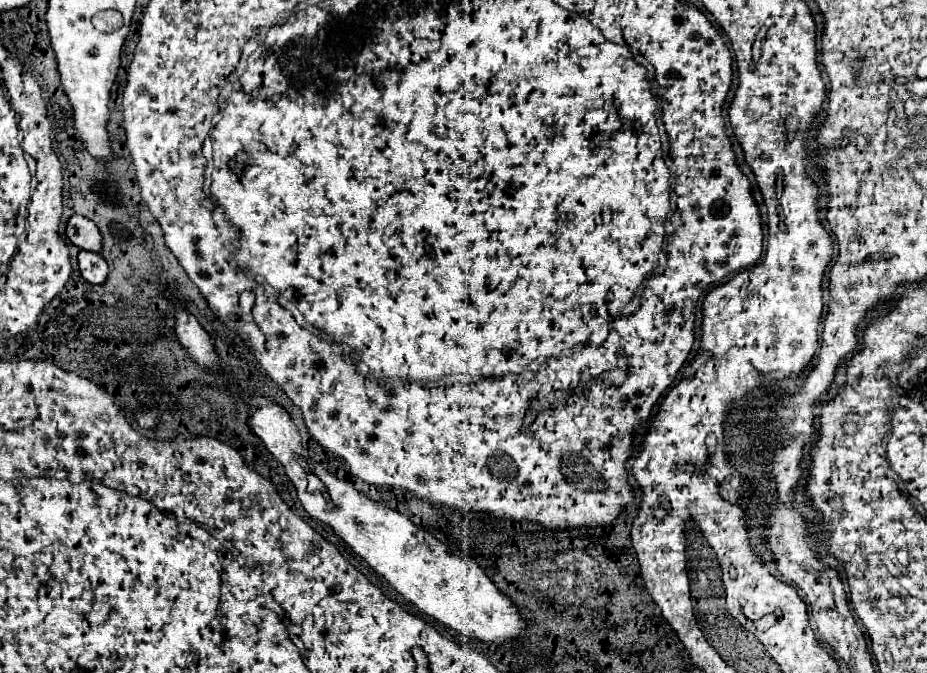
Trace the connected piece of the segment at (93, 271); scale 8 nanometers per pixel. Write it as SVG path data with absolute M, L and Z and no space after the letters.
M80 250L78 266L80 266L82 278L88 280L90 284L102 284L106 280L106 276L108 276L108 264L100 254Z

